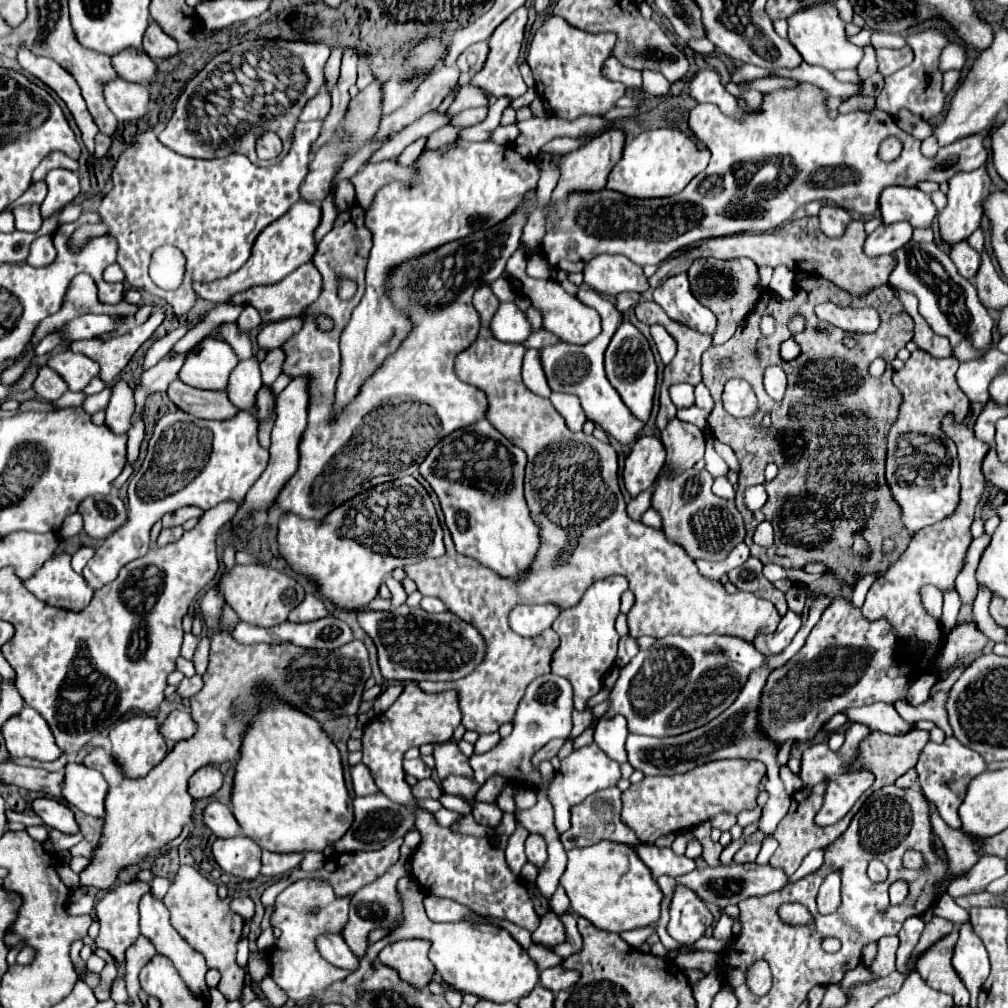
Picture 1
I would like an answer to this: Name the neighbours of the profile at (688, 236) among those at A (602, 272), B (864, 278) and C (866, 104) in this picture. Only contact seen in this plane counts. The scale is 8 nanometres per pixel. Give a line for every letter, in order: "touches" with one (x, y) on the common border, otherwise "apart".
A: touches (613, 253)
B: touches (699, 242)
C: touches (858, 109)

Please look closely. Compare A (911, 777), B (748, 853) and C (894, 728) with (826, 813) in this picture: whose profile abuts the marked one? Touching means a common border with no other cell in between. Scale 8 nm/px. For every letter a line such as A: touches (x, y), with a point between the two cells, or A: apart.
A: apart
B: apart
C: touches (864, 724)

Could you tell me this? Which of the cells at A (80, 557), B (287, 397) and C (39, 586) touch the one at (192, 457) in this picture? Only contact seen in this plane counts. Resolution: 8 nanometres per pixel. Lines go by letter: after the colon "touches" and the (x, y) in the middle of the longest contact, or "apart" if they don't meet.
A: touches (89, 560)
B: touches (257, 480)
C: touches (87, 582)

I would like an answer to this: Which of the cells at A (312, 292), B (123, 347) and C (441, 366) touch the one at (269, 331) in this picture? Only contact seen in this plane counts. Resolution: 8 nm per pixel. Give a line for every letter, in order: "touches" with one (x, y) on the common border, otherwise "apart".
A: touches (280, 319)
B: apart
C: touches (295, 332)

